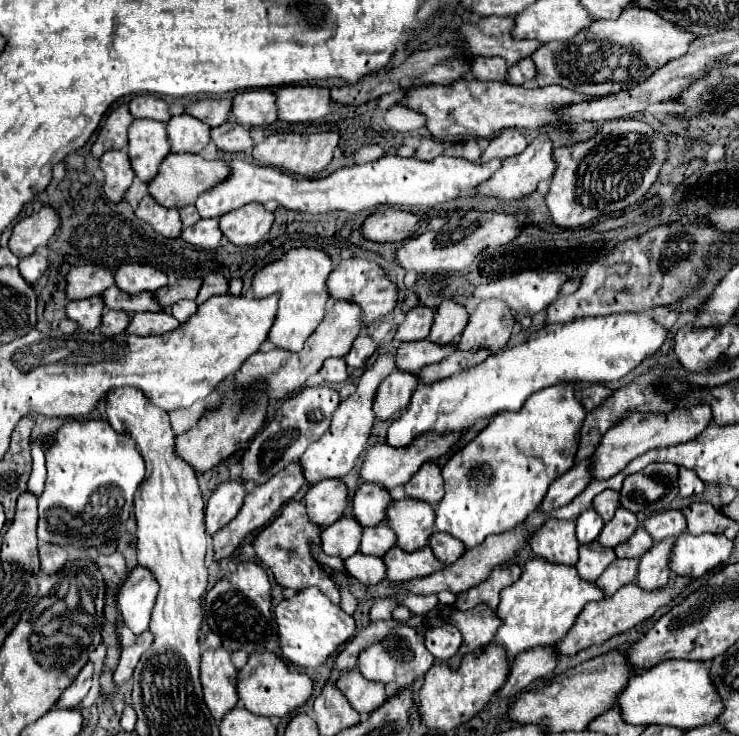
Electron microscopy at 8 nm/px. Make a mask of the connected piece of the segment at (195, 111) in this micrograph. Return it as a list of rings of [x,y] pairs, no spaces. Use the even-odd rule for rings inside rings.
[[[205,98],[205,100],[193,102],[191,106],[187,106],[187,112],[215,128],[215,126],[221,126],[229,120],[231,98],[215,98],[215,100]]]

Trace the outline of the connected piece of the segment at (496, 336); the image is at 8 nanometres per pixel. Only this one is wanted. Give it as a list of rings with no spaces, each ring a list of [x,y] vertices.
[[[481,300],[477,310],[469,316],[469,324],[463,330],[457,348],[469,352],[487,348],[495,354],[507,344],[513,324],[515,320],[501,300]]]

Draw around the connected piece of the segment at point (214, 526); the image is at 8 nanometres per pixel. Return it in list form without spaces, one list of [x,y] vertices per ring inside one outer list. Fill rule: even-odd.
[[[229,480],[217,486],[205,508],[205,532],[209,536],[213,536],[219,528],[237,516],[245,494],[247,486],[239,484],[239,480]]]

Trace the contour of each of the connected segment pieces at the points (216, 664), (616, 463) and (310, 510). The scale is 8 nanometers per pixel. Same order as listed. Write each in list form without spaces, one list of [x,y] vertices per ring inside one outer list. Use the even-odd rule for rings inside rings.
[[[225,648],[207,650],[201,656],[201,684],[203,700],[213,714],[221,720],[237,704],[237,668],[233,666]]]
[[[695,404],[693,408],[673,408],[671,412],[635,412],[627,418],[619,420],[611,430],[605,432],[599,448],[591,456],[595,460],[593,464],[593,478],[595,480],[607,480],[621,472],[633,458],[641,456],[647,450],[663,448],[663,446],[675,446],[693,440],[699,432],[703,432],[711,422],[711,408],[709,404]]]
[[[341,478],[323,480],[307,490],[305,500],[309,520],[319,526],[329,526],[343,516],[349,504],[349,490]]]

